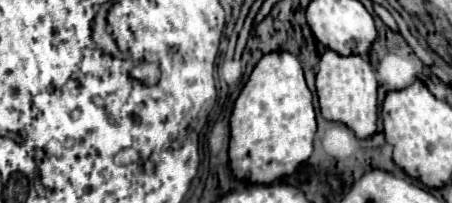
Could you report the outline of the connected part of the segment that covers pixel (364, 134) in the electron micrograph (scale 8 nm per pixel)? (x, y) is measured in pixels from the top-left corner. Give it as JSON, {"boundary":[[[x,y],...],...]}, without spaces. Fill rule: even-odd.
{"boundary":[[[326,50],[316,72],[316,94],[320,102],[320,112],[326,120],[346,124],[360,140],[372,138],[376,134],[378,80],[374,68],[366,58],[340,56],[334,50]]]}

